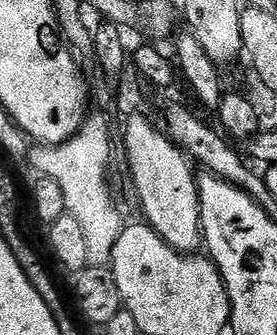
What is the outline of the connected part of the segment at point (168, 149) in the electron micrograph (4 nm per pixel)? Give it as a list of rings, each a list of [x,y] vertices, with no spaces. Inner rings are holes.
[[[164,130],[157,131],[150,139],[145,139],[136,147],[129,143],[125,147],[125,159],[129,162],[129,175],[133,178],[133,187],[137,190],[137,199],[141,202],[141,211],[144,222],[163,237],[167,245],[171,245],[176,251],[193,253],[202,246],[201,233],[201,194],[197,191],[198,176],[193,175],[194,164],[189,155],[173,142]]]

